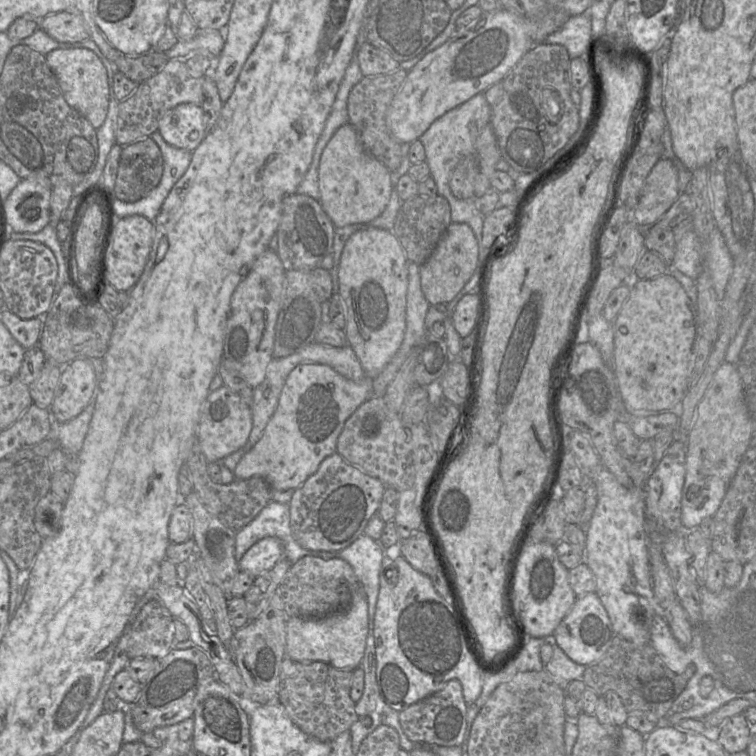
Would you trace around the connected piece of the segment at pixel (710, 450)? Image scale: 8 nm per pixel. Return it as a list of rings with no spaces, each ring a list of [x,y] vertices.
[[[724,361],[698,405],[696,420],[687,436],[686,476],[681,499],[684,530],[697,529],[705,518],[715,515],[750,444],[751,434],[742,379],[736,364]]]

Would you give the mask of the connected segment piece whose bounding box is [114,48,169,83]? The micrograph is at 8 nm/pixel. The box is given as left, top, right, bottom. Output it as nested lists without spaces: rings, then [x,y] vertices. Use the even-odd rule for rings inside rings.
[[[150,49],[137,57],[121,55],[115,62],[117,71],[130,80],[141,83],[161,71],[168,62],[165,52]]]

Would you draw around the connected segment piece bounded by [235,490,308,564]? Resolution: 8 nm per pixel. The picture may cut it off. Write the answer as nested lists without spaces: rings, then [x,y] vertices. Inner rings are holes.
[[[272,490],[272,501],[268,503],[264,509],[262,509],[252,522],[236,532],[235,557],[238,562],[255,543],[266,537],[275,537],[282,542],[285,555],[284,557],[286,557],[292,564],[308,554],[308,550],[302,548],[294,539],[290,527],[289,503],[292,496],[293,493],[290,492],[282,493],[281,491]]]

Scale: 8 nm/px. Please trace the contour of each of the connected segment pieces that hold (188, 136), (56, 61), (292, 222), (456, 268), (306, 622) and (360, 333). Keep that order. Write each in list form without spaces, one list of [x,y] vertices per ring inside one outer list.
[[[181,103],[161,117],[158,132],[168,144],[193,152],[209,130],[200,105]]]
[[[58,48],[45,55],[46,61],[57,78],[66,102],[98,129],[108,112],[110,87],[107,70],[100,58],[88,48]]]
[[[294,193],[286,196],[282,201],[281,220],[277,229],[277,254],[285,270],[311,271],[320,267],[320,263],[330,253],[333,253],[335,225],[324,211],[320,201],[306,194]]]
[[[452,222],[437,247],[420,266],[421,288],[430,305],[449,303],[472,277],[478,262],[478,244],[471,227],[466,223]]]
[[[359,584],[349,607],[322,617],[289,617],[286,623],[286,655],[293,661],[321,661],[337,669],[353,671],[360,667],[368,633],[368,603]]]
[[[367,228],[355,232],[346,241],[338,270],[339,294],[346,306],[348,343],[359,358],[366,376],[375,378],[400,348],[406,330],[406,303],[410,262],[395,234],[390,230]]]

